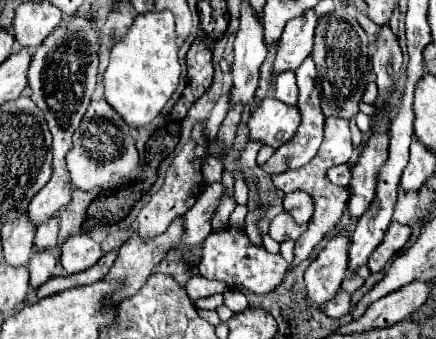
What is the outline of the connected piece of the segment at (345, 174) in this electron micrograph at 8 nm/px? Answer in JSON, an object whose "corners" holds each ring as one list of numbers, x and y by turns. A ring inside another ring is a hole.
{"corners":[[345,163,345,165,337,165,337,167,331,167,327,171,327,177,337,183,337,185,347,185,351,181,351,167]]}

